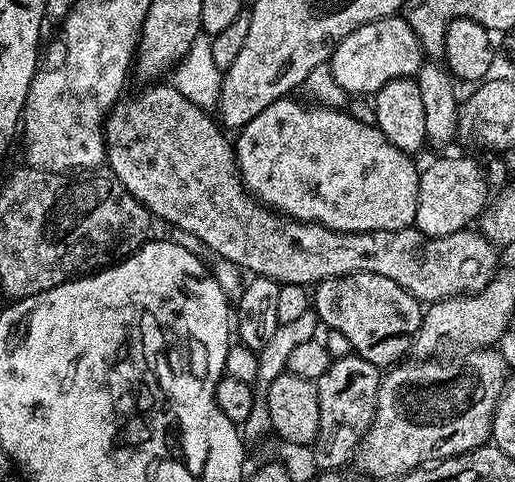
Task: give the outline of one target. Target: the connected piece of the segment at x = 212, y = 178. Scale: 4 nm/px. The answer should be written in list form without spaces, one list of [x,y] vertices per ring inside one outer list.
[[[152,83],[141,91],[137,97],[125,96],[117,101],[108,119],[104,123],[104,144],[106,146],[106,165],[112,176],[119,179],[126,187],[126,191],[130,191],[130,195],[134,195],[134,199],[138,199],[148,208],[148,212],[153,218],[165,221],[168,225],[173,225],[176,229],[185,229],[192,237],[197,237],[204,245],[209,245],[214,252],[220,257],[225,257],[232,265],[241,265],[244,269],[249,269],[249,274],[257,277],[268,277],[271,281],[278,281],[281,285],[303,285],[305,287],[315,286],[321,281],[330,279],[331,277],[344,277],[352,273],[368,273],[378,274],[394,280],[406,291],[410,291],[410,295],[414,295],[417,301],[421,303],[431,303],[441,301],[447,297],[463,297],[465,293],[477,293],[482,291],[482,287],[486,287],[486,283],[490,283],[490,279],[498,272],[496,265],[497,246],[493,245],[478,231],[471,228],[460,229],[456,233],[451,233],[445,237],[425,237],[415,226],[408,226],[407,229],[399,229],[396,232],[390,231],[374,231],[373,233],[339,233],[333,229],[328,229],[325,225],[312,225],[309,221],[294,221],[290,217],[283,216],[261,204],[255,197],[244,188],[243,181],[236,167],[236,150],[233,142],[228,141],[225,130],[221,128],[215,120],[212,121],[205,110],[199,109],[194,103],[190,103],[190,99],[186,99],[186,95],[179,93],[175,85],[171,83]]]

